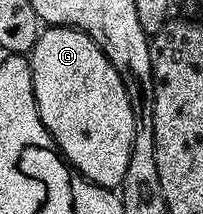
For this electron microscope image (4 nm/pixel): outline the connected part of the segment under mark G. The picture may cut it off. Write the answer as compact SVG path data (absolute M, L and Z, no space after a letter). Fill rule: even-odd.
M53 26L47 27L38 37L29 61L34 71L34 93L40 118L66 163L91 184L111 190L121 189L124 174L128 174L128 162L132 162L134 115L132 102L128 102L128 90L124 90L124 82L120 74L116 74L116 66L108 62L104 50L100 50L100 46L96 46L96 42L83 32Z

